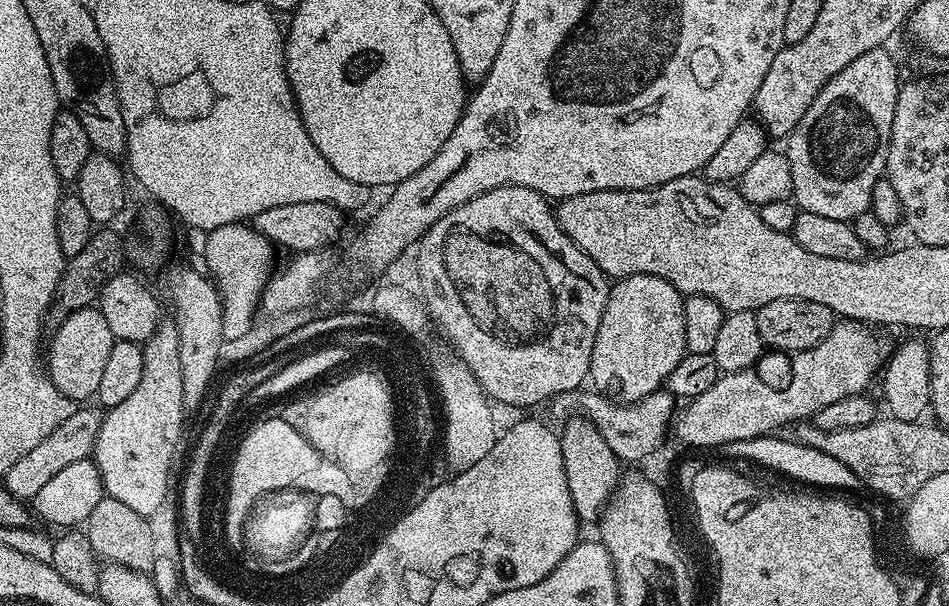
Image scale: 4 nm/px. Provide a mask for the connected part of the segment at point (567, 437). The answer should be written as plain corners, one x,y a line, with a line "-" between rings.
583,418
572,419
567,421
569,424
565,426
564,432
559,433
566,482
570,486
570,498
577,517
584,522
595,521
613,499
621,483
622,462
612,453
610,446
606,446
606,438
602,438
602,434
598,434
592,424

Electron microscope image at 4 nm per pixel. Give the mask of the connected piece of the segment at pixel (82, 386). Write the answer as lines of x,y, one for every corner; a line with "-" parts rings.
93,306
91,308
83,308
74,314
70,314
64,319
62,326
58,326
56,329
54,329
51,335
52,345
50,345
48,348
48,362
46,358
46,372
47,375
52,377
53,386
55,386
57,390
61,392
61,394
68,396
70,399
77,402
87,401
84,400
87,398
87,396
89,396
89,398
95,397
96,391
98,390
98,382
102,382
102,370
106,366
106,358
110,358
110,350
112,349
112,345
114,343
114,337
110,334
110,326
106,326
106,318
102,318
99,307

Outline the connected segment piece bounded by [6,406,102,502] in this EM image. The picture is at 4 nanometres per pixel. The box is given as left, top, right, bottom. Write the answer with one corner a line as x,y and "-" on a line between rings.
88,406
77,407
72,417
66,418
64,424
59,424
46,439
38,442
38,446
34,446
34,450
30,450
6,473
7,491
21,501
31,501
38,494
38,490
42,486
46,486
46,482
50,482
50,478
54,478
54,474
66,470
68,464
73,464
93,455
96,436
100,433
102,416
101,413
96,413
94,409
84,407

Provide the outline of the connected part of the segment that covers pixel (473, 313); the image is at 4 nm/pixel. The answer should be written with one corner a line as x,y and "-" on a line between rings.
503,184
501,188
495,188
490,190
486,194
482,194
478,198
474,198
470,202
466,202
462,206
458,206
454,210
450,210
442,218
438,218
438,222
434,222
434,226
430,226
427,232
420,237
418,241
418,249
420,253
416,256
416,268
420,271
420,292
419,295
422,297
422,303
434,324
437,324
442,331
445,332
447,343
455,349
458,360
466,365
472,372
474,378
484,389
486,397
491,398
497,404
509,404
512,408
528,408
531,404
540,404
543,400
551,401
553,398
562,396
566,392
575,392
581,387
580,383
589,379
588,371
590,370
590,362
592,361
592,351
594,350
594,338
598,334
598,322
602,322
602,314
604,313
604,307
608,301
608,293
610,291
610,280
609,277
604,275
604,271
598,267
597,264
591,260
585,252
582,251
578,245
567,236
562,230
562,226
556,221
556,213
553,205
550,203
547,196
543,196
541,192
535,192
529,188
523,188
522,186
514,186
513,184

